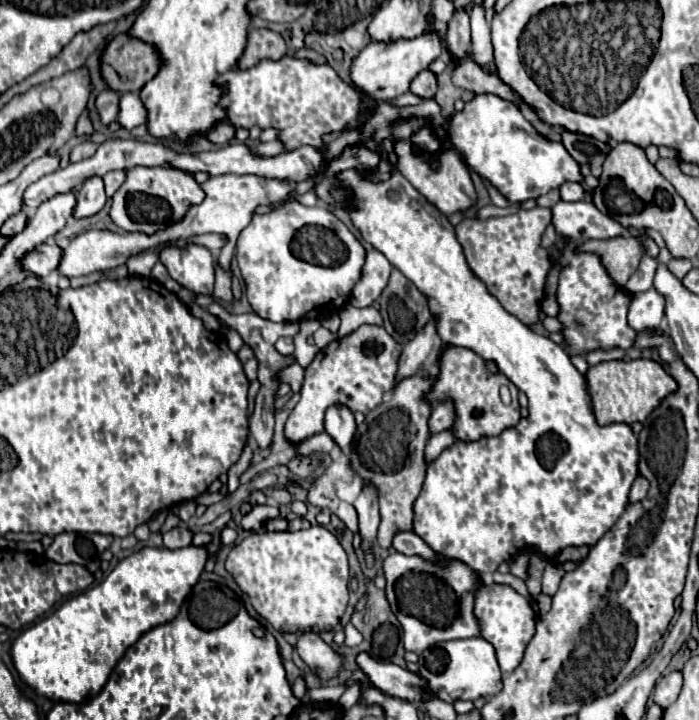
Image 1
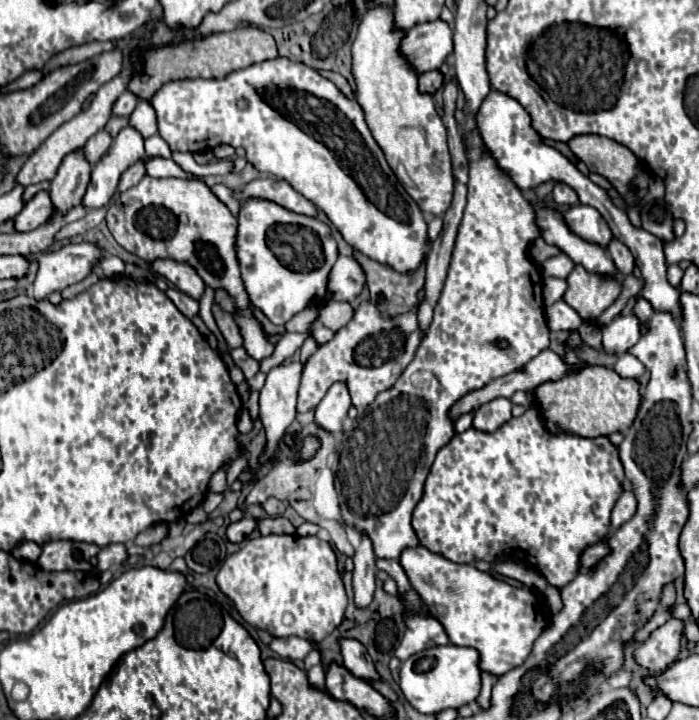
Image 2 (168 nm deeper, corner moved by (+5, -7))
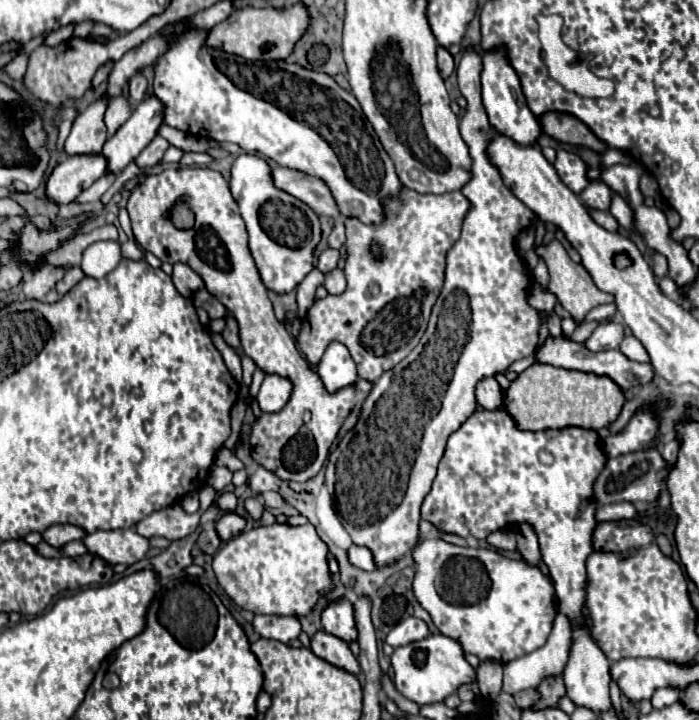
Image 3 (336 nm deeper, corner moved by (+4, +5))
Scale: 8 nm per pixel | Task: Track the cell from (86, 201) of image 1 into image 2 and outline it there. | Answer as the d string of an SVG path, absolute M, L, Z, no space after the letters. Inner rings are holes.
M122 128L114 138L108 154L92 170L92 178L88 190L82 198L82 206L88 210L102 208L110 202L112 194L116 192L120 174L144 158L144 140L134 128Z

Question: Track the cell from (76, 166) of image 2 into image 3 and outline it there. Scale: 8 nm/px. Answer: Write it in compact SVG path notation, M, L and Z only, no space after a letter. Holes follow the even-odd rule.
M97 98L83 110L73 122L71 134L65 142L65 152L73 154L99 154L107 142L107 126L103 124L103 112L107 110L109 100Z

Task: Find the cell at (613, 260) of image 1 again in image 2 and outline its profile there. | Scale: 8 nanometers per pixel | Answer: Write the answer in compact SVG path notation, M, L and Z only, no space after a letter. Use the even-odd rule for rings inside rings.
M576 264L570 272L568 290L564 300L572 306L584 320L596 320L620 294L620 280L606 280L606 276L594 276L586 272L582 264Z

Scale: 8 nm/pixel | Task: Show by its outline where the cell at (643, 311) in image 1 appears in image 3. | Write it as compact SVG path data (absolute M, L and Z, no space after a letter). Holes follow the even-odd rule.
M603 322L597 326L597 330L585 340L587 350L599 352L599 350L613 350L619 348L619 342L623 340L625 326L615 322Z

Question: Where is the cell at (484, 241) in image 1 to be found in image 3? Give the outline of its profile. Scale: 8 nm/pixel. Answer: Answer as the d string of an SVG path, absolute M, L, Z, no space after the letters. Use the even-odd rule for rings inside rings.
M465 50L459 66L457 66L457 80L459 90L467 100L467 112L461 116L461 136L469 144L469 152L473 158L473 178L461 190L471 200L471 210L465 216L461 236L457 244L447 254L447 272L445 272L445 286L437 304L433 306L429 326L423 334L423 340L413 348L413 352L401 360L395 368L385 372L375 384L369 396L363 402L363 410L359 416L359 424L343 436L339 444L341 458L335 468L335 510L339 514L341 524L349 532L353 544L365 546L371 550L375 566L391 566L397 564L411 548L415 548L417 534L419 534L419 508L431 484L435 480L437 464L445 452L447 438L459 430L459 426L475 412L475 386L485 376L495 376L497 372L507 370L513 362L533 354L539 338L539 312L527 304L527 294L531 286L531 278L523 274L523 260L515 250L515 238L521 230L529 228L535 222L535 214L511 194L511 190L503 184L499 170L487 160L487 142L491 138L489 120L485 108L481 104L481 56L473 50ZM461 296L467 298L471 310L471 326L467 330L455 328L453 316L461 312ZM453 350L459 352L459 358L453 366Z

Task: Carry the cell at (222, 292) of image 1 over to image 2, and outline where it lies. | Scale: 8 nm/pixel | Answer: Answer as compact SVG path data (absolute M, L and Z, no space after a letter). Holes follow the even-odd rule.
M212 304L212 314L214 314L214 318L216 318L216 324L218 324L218 328L220 328L226 344L228 344L230 348L240 346L240 344L242 344L242 336L240 336L240 328L238 328L234 316L228 314L228 312L224 312L218 304Z

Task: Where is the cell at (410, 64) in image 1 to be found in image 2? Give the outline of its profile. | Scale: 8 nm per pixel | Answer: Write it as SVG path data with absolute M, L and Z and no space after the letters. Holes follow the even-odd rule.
M442 20L414 26L404 34L400 44L402 56L406 56L406 62L418 74L438 70L452 50L452 30Z

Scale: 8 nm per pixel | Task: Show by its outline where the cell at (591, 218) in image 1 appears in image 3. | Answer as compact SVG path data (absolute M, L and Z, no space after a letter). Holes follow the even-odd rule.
M593 180L589 182L589 186L579 194L581 202L587 208L595 208L595 210L609 210L611 206L611 188L601 182L601 180Z

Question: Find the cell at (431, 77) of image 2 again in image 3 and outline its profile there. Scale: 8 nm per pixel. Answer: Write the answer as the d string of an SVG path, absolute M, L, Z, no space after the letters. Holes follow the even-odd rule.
M439 46L437 48L437 66L439 66L439 72L441 72L441 78L449 78L451 72L455 70L455 62L453 62L453 56L449 54L447 48Z

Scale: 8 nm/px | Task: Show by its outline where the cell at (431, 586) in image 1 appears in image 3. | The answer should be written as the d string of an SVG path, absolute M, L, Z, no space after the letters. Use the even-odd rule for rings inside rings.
M410 616L391 628L391 632L387 634L387 644L397 648L397 646L403 646L403 644L423 640L427 636L429 636L427 624L415 616Z

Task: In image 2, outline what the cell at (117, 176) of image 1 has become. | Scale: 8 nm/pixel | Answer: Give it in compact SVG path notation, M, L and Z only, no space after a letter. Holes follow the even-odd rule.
M138 162L138 164L132 164L122 176L120 176L120 182L118 182L118 192L126 192L128 188L132 188L134 184L140 182L140 178L146 174L144 170L144 164Z

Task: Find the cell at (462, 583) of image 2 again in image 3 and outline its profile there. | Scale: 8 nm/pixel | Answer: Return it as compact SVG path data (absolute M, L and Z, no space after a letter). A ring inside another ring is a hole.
M441 538L425 540L413 548L413 560L417 564L413 592L417 602L429 612L441 634L457 640L461 648L475 654L479 660L497 660L501 664L521 658L547 642L557 616L555 590L551 580L525 560L513 560L493 548L461 548L447 544Z

